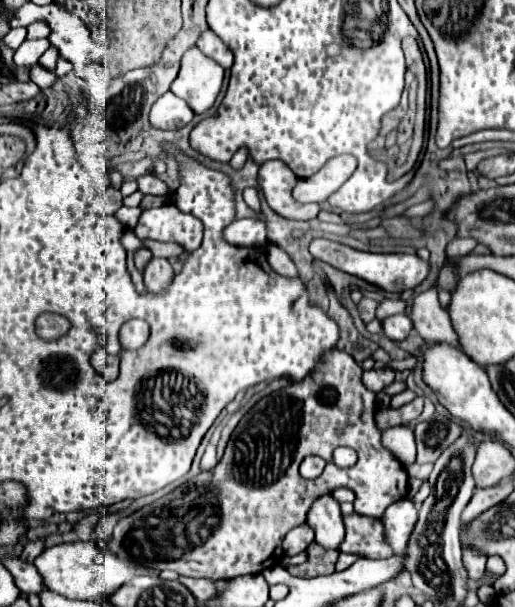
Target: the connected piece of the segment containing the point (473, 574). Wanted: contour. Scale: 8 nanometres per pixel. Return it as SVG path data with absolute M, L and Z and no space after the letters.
M464 549L464 567L468 571L468 579L478 581L486 571L486 557L472 549Z

